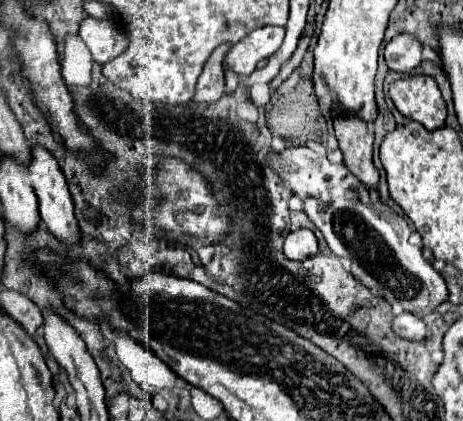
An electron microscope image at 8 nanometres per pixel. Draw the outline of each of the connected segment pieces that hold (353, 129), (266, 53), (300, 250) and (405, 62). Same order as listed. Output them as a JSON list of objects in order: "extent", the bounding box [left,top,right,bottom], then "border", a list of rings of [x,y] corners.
[{"extent":[334,114,380,192],"border":[[[334,114],[334,130],[344,154],[344,166],[372,192],[378,188],[380,174],[372,162],[374,134],[370,134],[368,124],[358,116]]]},{"extent":[224,26,284,74],"border":[[[264,26],[250,32],[238,44],[230,48],[224,62],[238,74],[252,74],[260,60],[270,58],[282,44],[284,28]]]},{"extent":[284,228,318,260],"border":[[[296,228],[292,232],[288,232],[286,240],[284,240],[284,254],[290,260],[306,260],[310,256],[316,256],[318,250],[318,240],[314,236],[312,230],[308,228]]]},{"extent":[384,34,422,72],"border":[[[402,34],[386,44],[384,58],[390,70],[410,72],[422,62],[422,44],[412,34]]]}]

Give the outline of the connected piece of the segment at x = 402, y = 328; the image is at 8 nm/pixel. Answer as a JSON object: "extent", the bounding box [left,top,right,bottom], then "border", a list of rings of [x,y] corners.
{"extent":[392,312,426,340],"border":[[[402,312],[394,318],[392,328],[398,336],[406,338],[406,340],[422,340],[426,338],[426,324],[424,320],[420,320],[418,316],[410,314],[410,312]]]}

